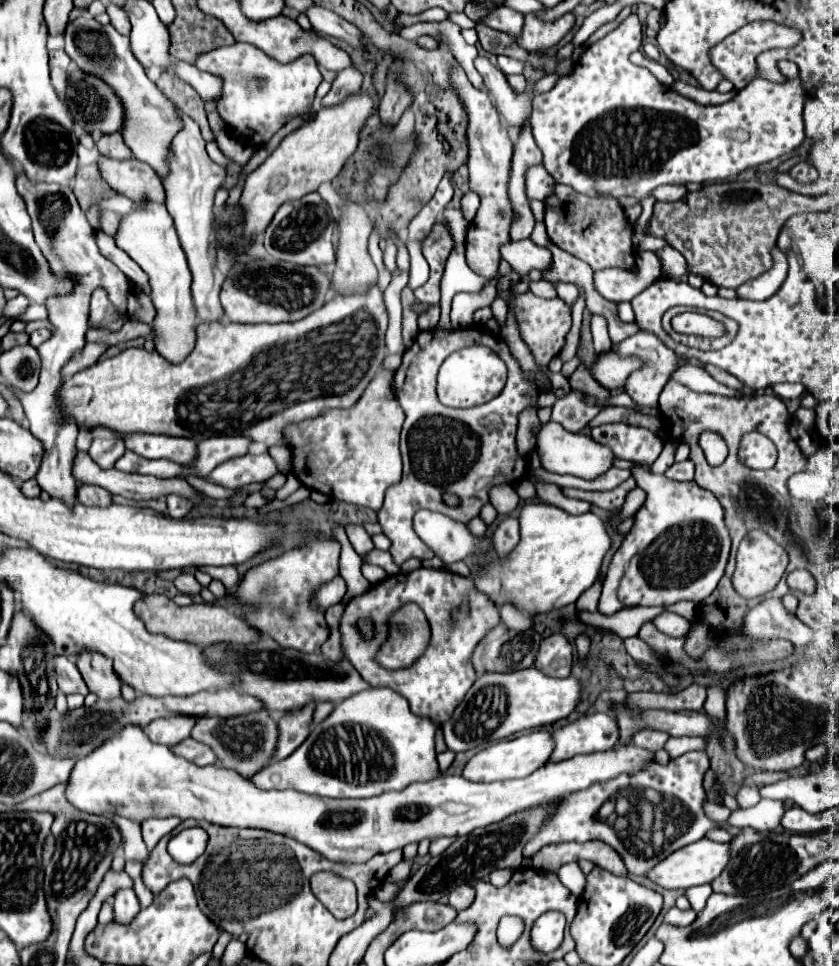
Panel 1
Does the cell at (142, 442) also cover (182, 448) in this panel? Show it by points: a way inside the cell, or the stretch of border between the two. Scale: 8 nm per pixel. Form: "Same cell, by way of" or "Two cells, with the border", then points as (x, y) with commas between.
Same cell, by way of (143, 439)

